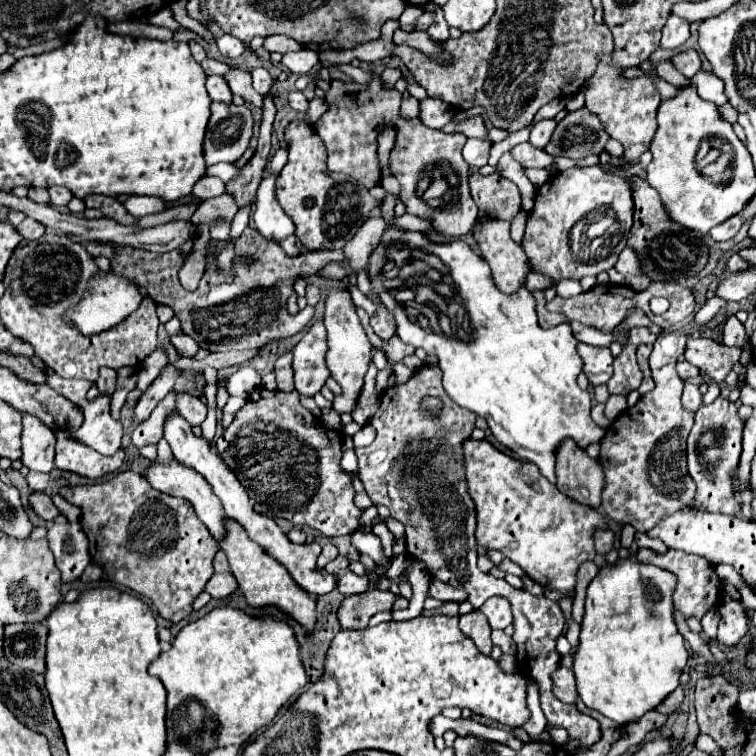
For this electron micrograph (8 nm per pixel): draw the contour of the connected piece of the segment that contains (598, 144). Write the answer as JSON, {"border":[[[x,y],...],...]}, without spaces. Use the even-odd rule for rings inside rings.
{"border":[[[589,108],[567,112],[567,116],[557,122],[557,128],[551,136],[551,142],[545,146],[545,152],[553,156],[567,158],[585,158],[589,154],[601,154],[609,140],[607,130],[601,126],[597,114],[589,114]]]}

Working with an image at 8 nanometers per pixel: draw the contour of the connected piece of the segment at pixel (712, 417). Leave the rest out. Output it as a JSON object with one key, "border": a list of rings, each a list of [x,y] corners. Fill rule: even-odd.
{"border":[[[717,398],[709,406],[701,406],[695,416],[695,424],[687,438],[687,466],[689,476],[697,484],[697,492],[693,498],[693,510],[709,510],[735,516],[741,510],[741,502],[737,500],[737,492],[733,490],[731,472],[737,468],[741,454],[741,432],[743,420],[737,414],[737,406],[725,398]]]}

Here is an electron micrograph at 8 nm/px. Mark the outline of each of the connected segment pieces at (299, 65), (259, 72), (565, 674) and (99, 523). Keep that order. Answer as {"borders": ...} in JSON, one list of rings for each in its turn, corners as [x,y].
{"borders":[[[[301,48],[297,52],[285,54],[281,62],[293,74],[307,74],[315,66],[315,62],[319,62],[319,60],[317,60],[317,52],[311,52],[307,48]]],[[[261,66],[259,68],[251,68],[251,78],[253,78],[253,90],[255,92],[259,92],[261,96],[269,92],[271,76],[269,76],[269,72],[265,68],[261,68]]],[[[559,666],[559,670],[553,674],[553,694],[567,704],[575,704],[577,690],[575,690],[575,678],[573,672],[565,666]]],[[[117,472],[111,480],[89,484],[89,486],[73,486],[61,488],[59,494],[71,504],[81,506],[81,528],[89,538],[91,560],[101,564],[103,576],[115,584],[123,584],[147,598],[157,606],[159,614],[165,620],[179,622],[191,612],[191,602],[199,596],[213,576],[213,558],[219,550],[217,540],[211,538],[207,526],[197,518],[193,506],[183,498],[175,498],[169,494],[161,494],[153,490],[149,482],[135,472]]]]}

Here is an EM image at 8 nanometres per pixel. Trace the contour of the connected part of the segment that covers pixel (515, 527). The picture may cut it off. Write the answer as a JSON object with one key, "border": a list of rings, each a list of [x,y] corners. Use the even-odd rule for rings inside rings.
{"border":[[[467,438],[461,444],[461,450],[467,490],[477,510],[477,544],[487,550],[501,550],[503,556],[517,562],[531,580],[543,588],[563,592],[563,598],[557,604],[567,622],[565,638],[575,648],[579,642],[579,624],[571,618],[575,576],[583,562],[593,560],[593,532],[597,528],[607,528],[605,518],[593,508],[589,508],[587,518],[587,506],[561,494],[543,474],[539,474],[537,466],[503,454],[487,440]]]}

